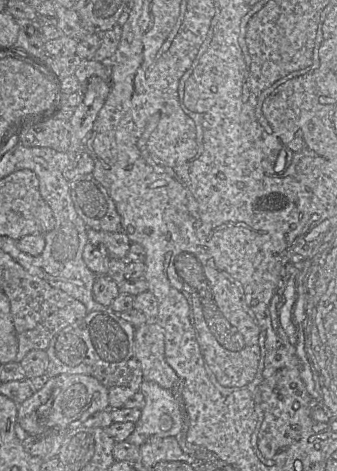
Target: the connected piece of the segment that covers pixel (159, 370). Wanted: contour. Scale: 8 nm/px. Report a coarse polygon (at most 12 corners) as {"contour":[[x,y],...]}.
{"contour":[[154,323],[134,329],[144,380],[175,389],[178,373]]}

